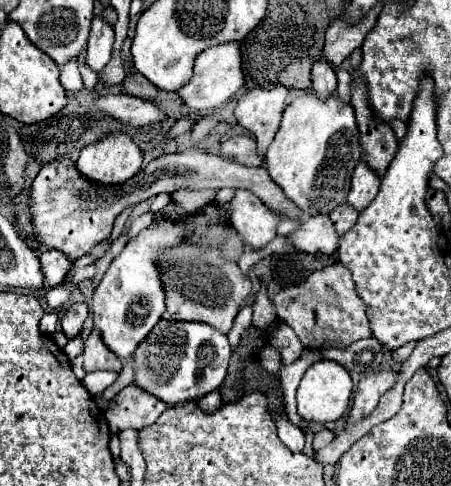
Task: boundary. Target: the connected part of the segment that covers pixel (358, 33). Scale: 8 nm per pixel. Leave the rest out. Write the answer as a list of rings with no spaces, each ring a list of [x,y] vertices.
[[[376,5],[366,17],[364,21],[360,21],[358,25],[346,25],[340,17],[328,27],[328,37],[322,49],[324,59],[332,65],[338,67],[342,65],[342,61],[362,45],[362,41],[366,39],[368,31],[376,25],[376,19],[380,15],[380,5]]]

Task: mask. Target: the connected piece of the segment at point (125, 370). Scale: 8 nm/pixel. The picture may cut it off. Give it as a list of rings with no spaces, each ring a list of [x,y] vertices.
[[[128,359],[128,361],[124,363],[124,367],[122,367],[122,371],[120,371],[120,377],[102,393],[102,397],[104,397],[106,401],[112,401],[112,397],[114,397],[118,391],[122,391],[124,387],[128,387],[130,383],[134,383],[134,359]]]

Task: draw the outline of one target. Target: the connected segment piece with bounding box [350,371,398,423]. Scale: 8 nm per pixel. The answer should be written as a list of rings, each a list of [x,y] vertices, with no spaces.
[[[382,371],[382,373],[374,373],[364,377],[354,393],[354,405],[350,411],[350,423],[356,423],[358,417],[366,417],[368,413],[372,413],[372,409],[376,407],[378,399],[396,383],[398,373],[394,371]]]

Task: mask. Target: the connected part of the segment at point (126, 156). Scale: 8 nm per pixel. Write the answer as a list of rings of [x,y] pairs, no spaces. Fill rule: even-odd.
[[[114,133],[80,151],[76,169],[92,183],[122,185],[132,179],[142,167],[142,153],[136,143],[124,135]]]

